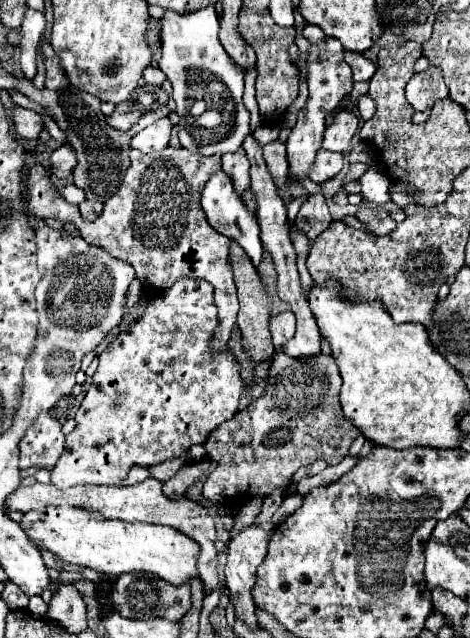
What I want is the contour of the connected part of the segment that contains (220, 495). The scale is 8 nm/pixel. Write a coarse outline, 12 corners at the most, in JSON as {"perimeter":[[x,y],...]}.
{"perimeter":[[279,351],[265,393],[203,443],[203,495],[261,495],[359,429],[331,355]]}

